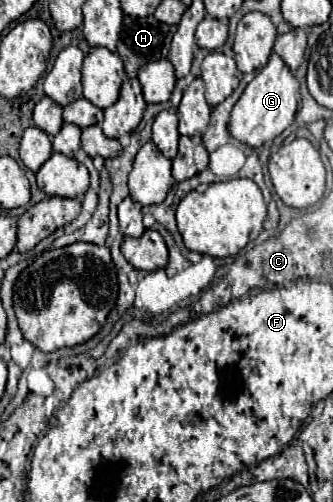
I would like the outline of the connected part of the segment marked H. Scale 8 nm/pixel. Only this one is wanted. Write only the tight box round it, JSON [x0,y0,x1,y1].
[117,16,177,78]

